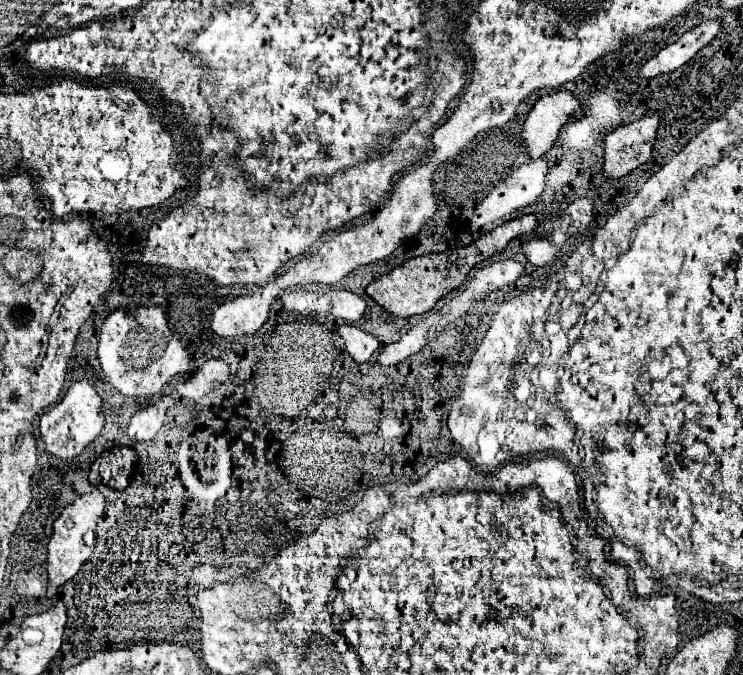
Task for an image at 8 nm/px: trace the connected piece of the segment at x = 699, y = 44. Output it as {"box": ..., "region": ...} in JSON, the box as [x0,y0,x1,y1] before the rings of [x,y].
{"box":[639,20,721,78],"region":[[[709,20],[709,22],[699,24],[693,30],[685,32],[677,42],[673,42],[671,46],[663,48],[659,54],[655,54],[651,60],[647,60],[641,66],[639,76],[641,78],[655,78],[655,76],[677,70],[679,66],[689,62],[703,46],[707,46],[717,36],[719,28],[721,28],[719,20]]]}

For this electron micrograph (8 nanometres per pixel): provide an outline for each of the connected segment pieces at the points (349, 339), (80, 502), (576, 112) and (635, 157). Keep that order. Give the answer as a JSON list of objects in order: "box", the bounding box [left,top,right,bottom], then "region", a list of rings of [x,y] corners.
[{"box":[339,324,379,362],"region":[[[347,324],[339,326],[339,336],[343,338],[345,348],[355,362],[367,362],[379,346],[375,336],[365,334],[363,330],[359,330],[355,326],[347,326]]]},{"box":[47,490,105,588],"region":[[[93,490],[89,494],[79,496],[73,504],[69,504],[61,516],[55,520],[53,526],[53,538],[49,542],[49,558],[47,558],[47,572],[49,572],[49,588],[57,588],[63,586],[65,582],[69,582],[79,570],[81,566],[89,560],[93,548],[83,544],[83,534],[87,530],[95,530],[97,526],[97,518],[103,514],[105,510],[105,496],[99,490]]]},{"box":[523,92,581,158],"region":[[[555,92],[537,100],[523,124],[523,148],[529,158],[541,158],[569,120],[581,116],[579,100],[569,92]]]},{"box":[601,114,659,180],"region":[[[645,114],[637,122],[607,132],[603,140],[605,156],[601,168],[605,180],[617,180],[621,176],[627,176],[649,158],[659,120],[659,114]]]}]

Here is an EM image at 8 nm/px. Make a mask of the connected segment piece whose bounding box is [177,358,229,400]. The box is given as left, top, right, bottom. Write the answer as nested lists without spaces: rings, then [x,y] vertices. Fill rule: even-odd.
[[[207,360],[189,380],[181,382],[177,386],[179,396],[189,400],[199,400],[211,390],[215,390],[219,384],[223,384],[229,378],[229,366],[223,360]]]

